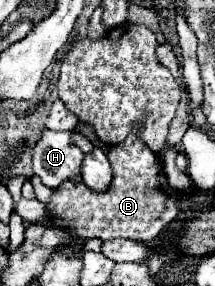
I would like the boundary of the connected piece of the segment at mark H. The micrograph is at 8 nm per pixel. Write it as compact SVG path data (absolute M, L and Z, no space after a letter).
M45 128L33 148L33 172L45 186L57 188L69 178L81 178L81 156L83 152L73 144L69 132Z

